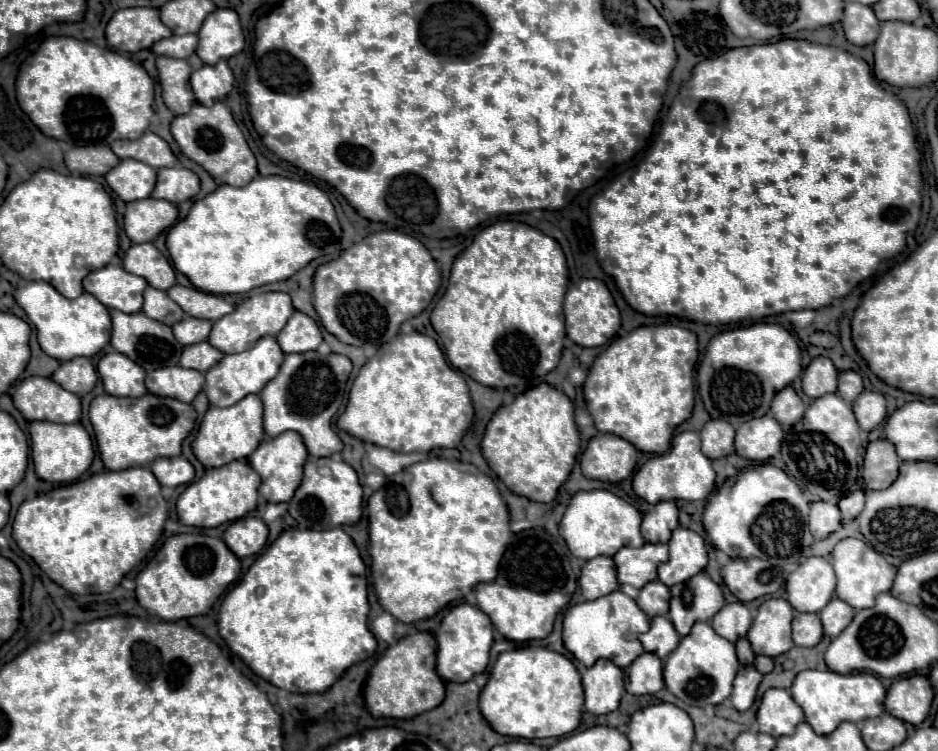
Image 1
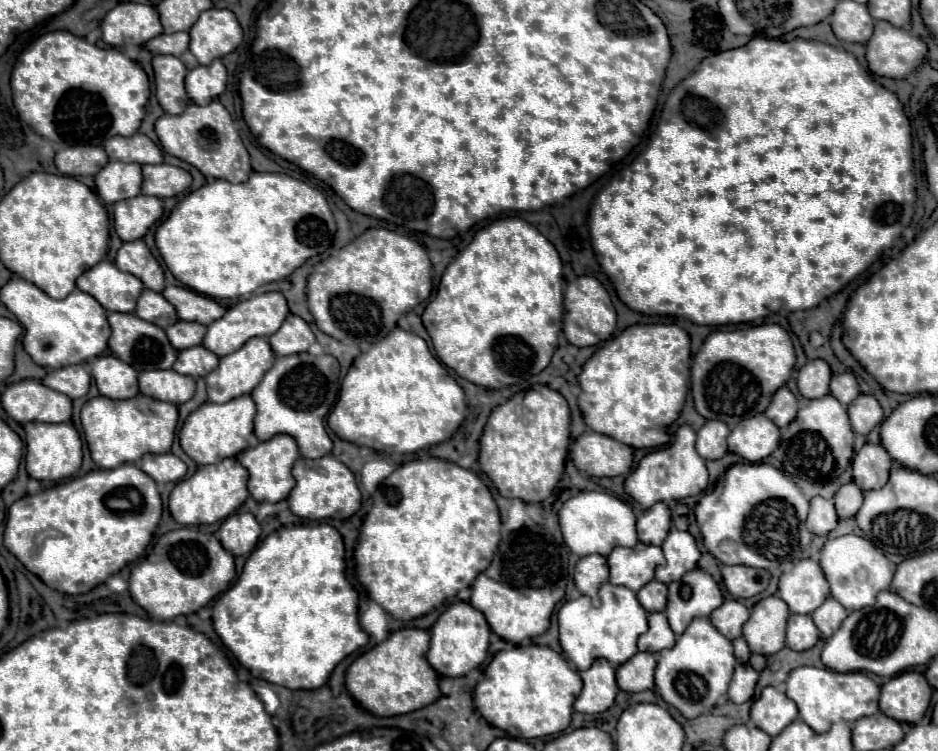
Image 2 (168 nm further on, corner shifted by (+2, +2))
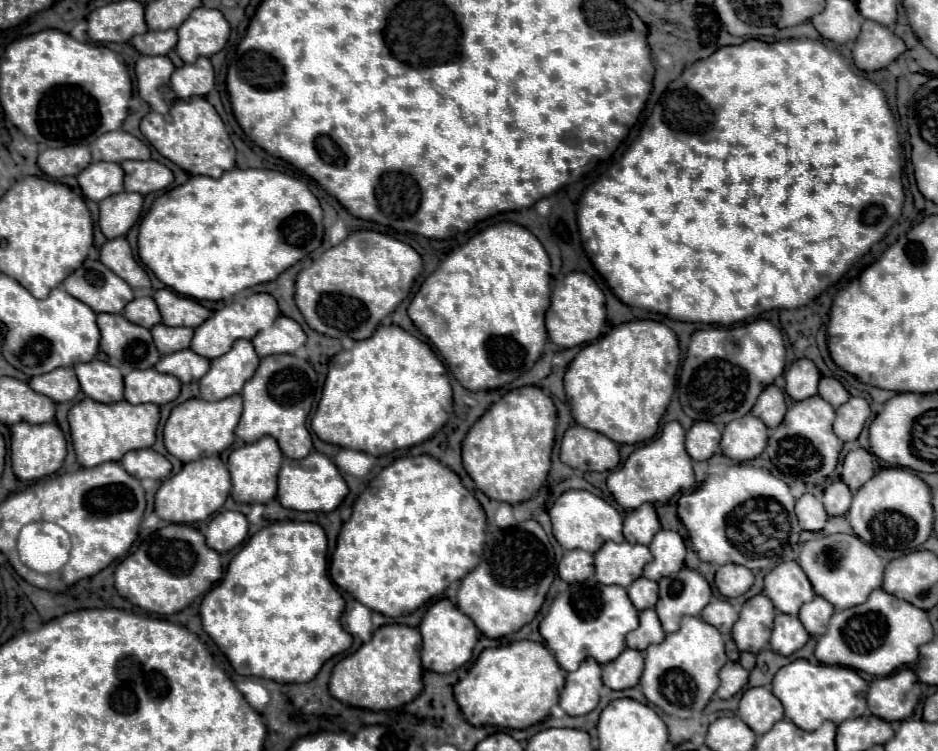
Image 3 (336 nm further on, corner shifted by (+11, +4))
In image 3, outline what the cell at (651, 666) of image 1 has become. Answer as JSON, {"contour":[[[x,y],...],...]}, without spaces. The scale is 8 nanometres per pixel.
{"contour":[[[625,649],[617,659],[603,665],[603,683],[609,689],[635,687],[643,673],[643,653],[637,649]]]}

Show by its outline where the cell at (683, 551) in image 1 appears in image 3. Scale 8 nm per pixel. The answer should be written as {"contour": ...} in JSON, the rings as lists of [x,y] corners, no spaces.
{"contour":[[[665,529],[659,531],[657,537],[653,537],[649,549],[653,553],[653,561],[649,565],[645,565],[643,575],[649,577],[651,581],[659,581],[659,579],[683,569],[687,549],[685,549],[685,543],[679,533],[665,531]]]}

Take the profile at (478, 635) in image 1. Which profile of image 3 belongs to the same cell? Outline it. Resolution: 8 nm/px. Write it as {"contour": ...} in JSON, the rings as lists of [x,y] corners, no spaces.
{"contour":[[[449,599],[437,601],[423,617],[419,625],[419,633],[423,637],[423,651],[421,661],[427,671],[435,673],[453,673],[461,665],[465,665],[471,659],[473,647],[479,639],[479,631],[473,625],[473,619],[457,609],[457,605]]]}

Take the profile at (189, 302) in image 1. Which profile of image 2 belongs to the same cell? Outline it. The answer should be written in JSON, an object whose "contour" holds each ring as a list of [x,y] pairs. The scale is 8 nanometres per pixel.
{"contour":[[[166,287],[162,295],[176,307],[176,313],[182,321],[196,321],[202,325],[210,325],[220,319],[226,309],[218,305],[214,299],[204,297],[186,287]]]}

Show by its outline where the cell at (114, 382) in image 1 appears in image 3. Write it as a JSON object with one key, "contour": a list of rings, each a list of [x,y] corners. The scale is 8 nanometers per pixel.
{"contour":[[[93,359],[75,365],[77,379],[87,397],[99,403],[115,403],[123,399],[123,375],[115,365]]]}

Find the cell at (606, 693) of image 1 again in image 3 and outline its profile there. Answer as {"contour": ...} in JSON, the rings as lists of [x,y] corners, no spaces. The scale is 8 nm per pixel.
{"contour":[[[589,657],[577,671],[567,673],[567,683],[561,693],[559,705],[567,715],[587,715],[597,707],[601,689],[601,665]]]}

